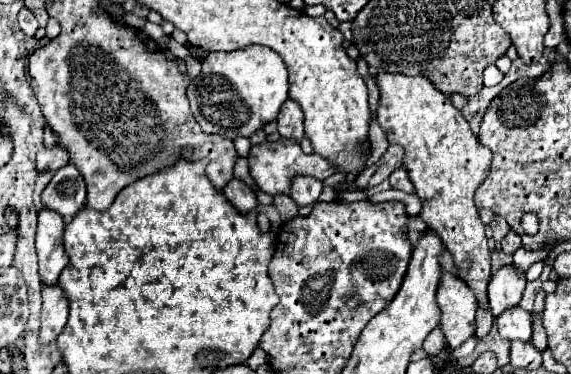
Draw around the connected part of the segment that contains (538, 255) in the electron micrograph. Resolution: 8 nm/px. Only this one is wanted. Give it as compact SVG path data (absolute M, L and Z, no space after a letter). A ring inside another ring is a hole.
M549 240L549 242L545 242L543 244L543 248L541 250L527 250L527 248L519 248L519 250L515 250L515 254L513 254L513 264L517 266L517 268L523 268L523 270L527 270L533 262L539 262L539 260L545 260L547 256L549 256L549 252L551 252L551 248L553 248L553 242Z

